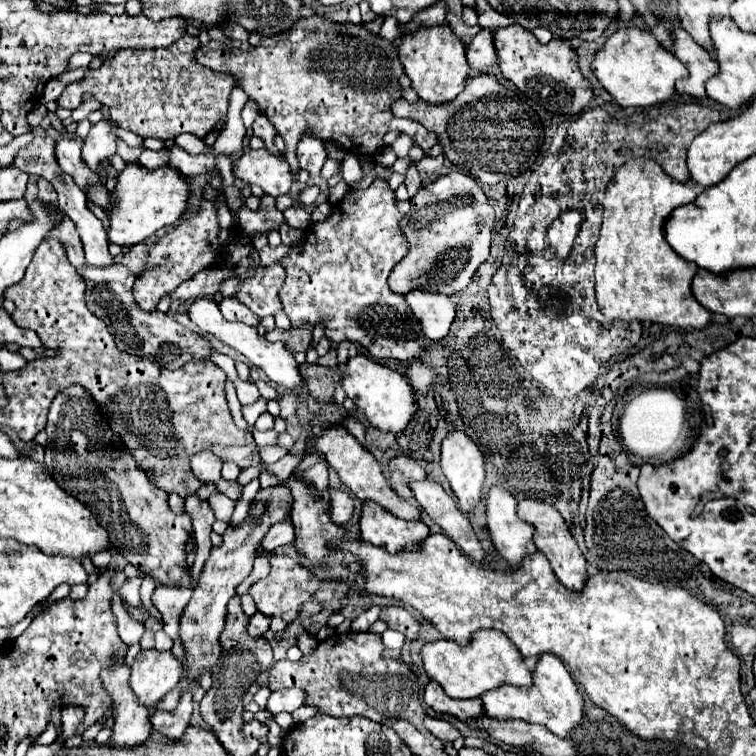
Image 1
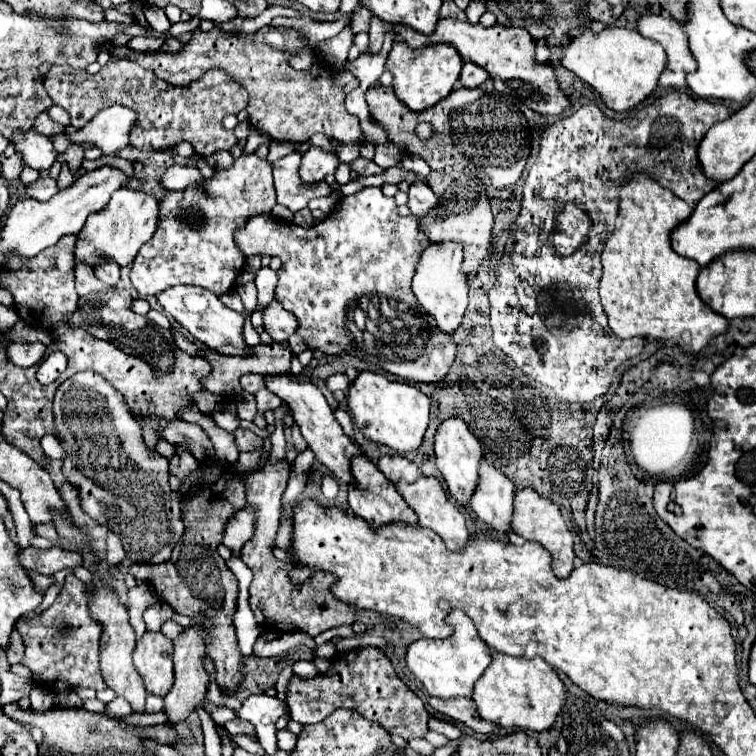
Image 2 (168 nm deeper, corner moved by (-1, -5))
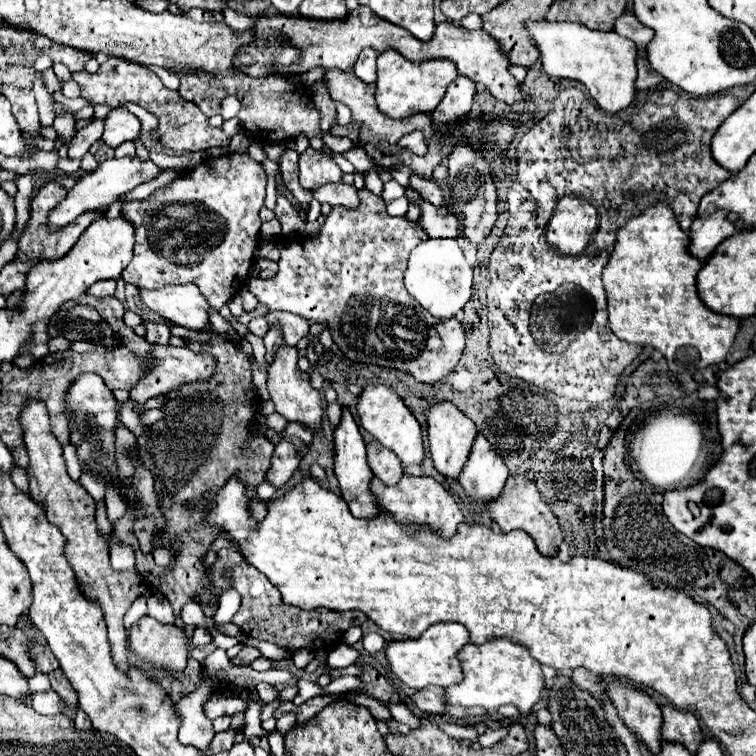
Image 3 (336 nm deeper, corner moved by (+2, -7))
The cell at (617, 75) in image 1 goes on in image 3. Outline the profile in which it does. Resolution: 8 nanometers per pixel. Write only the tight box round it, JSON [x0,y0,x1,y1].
[525,20,637,114]

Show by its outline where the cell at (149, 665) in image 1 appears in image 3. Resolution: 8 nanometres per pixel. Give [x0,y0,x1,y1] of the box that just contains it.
[129,616,189,672]

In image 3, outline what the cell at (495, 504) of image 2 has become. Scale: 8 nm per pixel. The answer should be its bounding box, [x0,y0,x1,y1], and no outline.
[459,434,509,502]

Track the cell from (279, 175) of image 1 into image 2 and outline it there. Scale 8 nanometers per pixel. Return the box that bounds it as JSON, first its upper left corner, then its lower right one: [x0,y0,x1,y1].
[130,154,276,296]

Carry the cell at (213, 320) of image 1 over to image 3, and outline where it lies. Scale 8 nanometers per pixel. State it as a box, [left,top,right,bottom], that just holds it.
[139,284,209,330]

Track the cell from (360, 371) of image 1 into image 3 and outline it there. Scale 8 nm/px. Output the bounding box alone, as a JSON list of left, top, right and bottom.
[357,386,425,466]

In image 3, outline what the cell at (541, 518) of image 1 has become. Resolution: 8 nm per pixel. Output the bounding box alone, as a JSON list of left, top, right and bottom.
[487,474,563,556]

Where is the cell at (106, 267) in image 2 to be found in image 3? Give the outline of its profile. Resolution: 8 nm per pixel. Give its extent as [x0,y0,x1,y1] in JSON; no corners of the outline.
[87,280,115,298]

